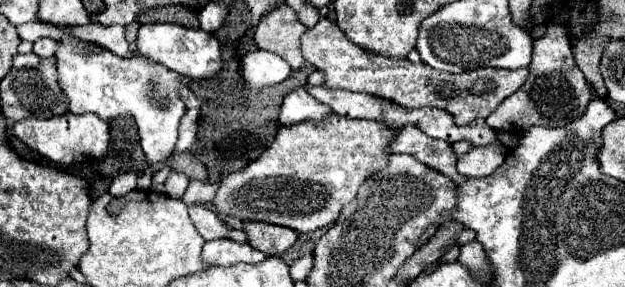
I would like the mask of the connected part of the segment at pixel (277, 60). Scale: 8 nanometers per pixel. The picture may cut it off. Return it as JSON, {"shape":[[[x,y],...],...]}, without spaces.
{"shape":[[[251,51],[243,57],[243,79],[249,87],[277,85],[290,76],[289,63],[271,51]]]}

